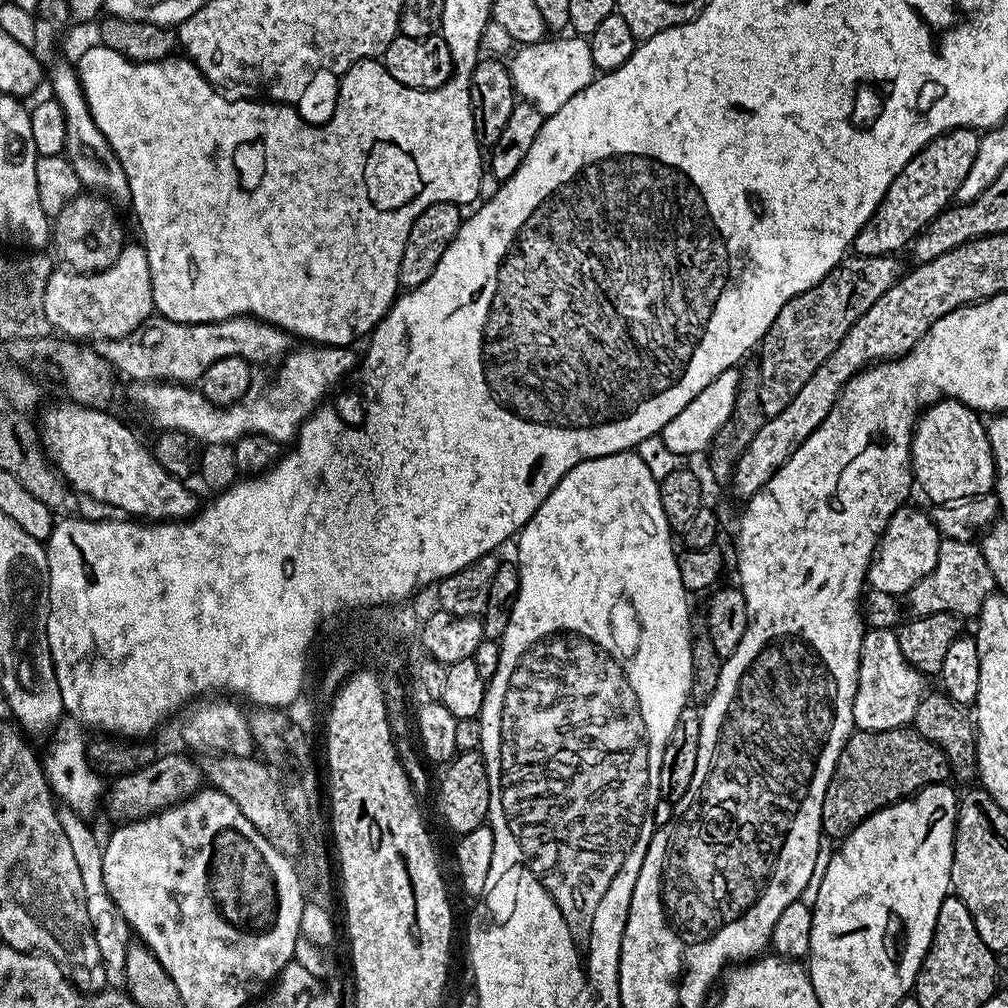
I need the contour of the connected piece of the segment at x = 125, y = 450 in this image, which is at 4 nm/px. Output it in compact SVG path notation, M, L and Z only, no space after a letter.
M71 398L52 404L38 419L42 433L42 447L57 472L68 482L69 488L81 497L101 500L112 508L121 508L121 513L144 522L179 522L196 515L196 496L187 488L185 481L171 476L156 460L153 449L148 448L112 412L103 408L91 408L88 404L77 404Z

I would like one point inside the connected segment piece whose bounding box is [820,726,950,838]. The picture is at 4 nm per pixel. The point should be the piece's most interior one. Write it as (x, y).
(875, 769)

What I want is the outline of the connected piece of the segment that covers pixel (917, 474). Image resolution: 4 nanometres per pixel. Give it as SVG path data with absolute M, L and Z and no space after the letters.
M940 400L920 413L916 430L912 434L912 474L914 484L932 499L933 505L954 505L969 497L982 496L993 491L996 467L990 450L990 438L981 413L959 404L956 400Z

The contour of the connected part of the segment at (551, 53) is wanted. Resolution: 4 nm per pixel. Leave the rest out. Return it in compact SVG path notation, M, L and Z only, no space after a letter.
M564 35L568 36L562 37L561 40L545 38L536 44L517 47L510 60L512 85L527 103L536 104L545 117L562 110L562 106L566 106L566 102L570 102L574 94L592 83L598 72L592 57L591 43L582 36Z

